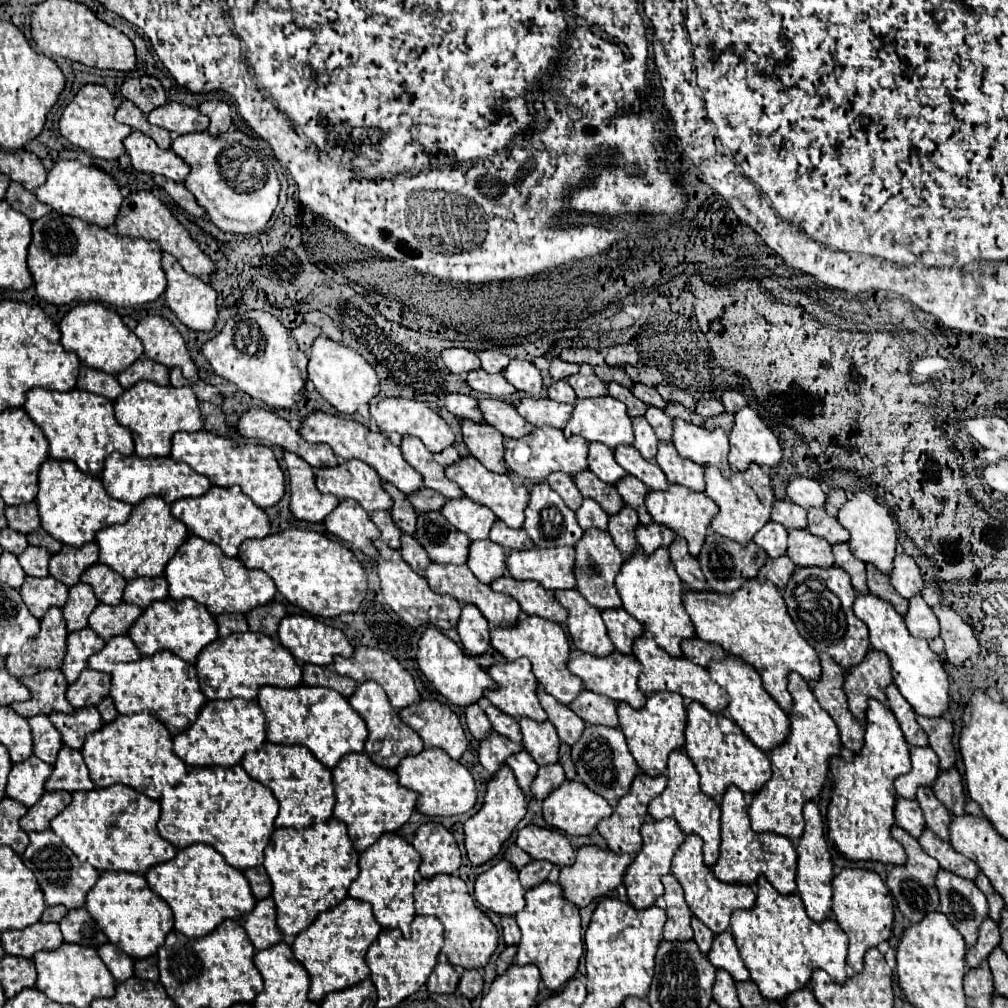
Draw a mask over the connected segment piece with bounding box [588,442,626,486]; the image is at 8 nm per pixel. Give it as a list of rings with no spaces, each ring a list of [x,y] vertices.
[[[598,442],[590,444],[588,462],[590,462],[590,470],[606,484],[614,486],[626,476],[622,466],[614,460],[614,452],[608,450],[608,446],[600,446]]]

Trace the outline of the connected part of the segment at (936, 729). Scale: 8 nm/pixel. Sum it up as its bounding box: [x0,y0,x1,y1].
[918,718,956,770]

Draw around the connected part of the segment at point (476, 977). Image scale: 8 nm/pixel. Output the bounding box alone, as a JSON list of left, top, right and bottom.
[458,970,484,1000]

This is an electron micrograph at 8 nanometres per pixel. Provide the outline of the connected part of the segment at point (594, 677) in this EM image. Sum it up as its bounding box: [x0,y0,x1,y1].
[568,654,646,708]

